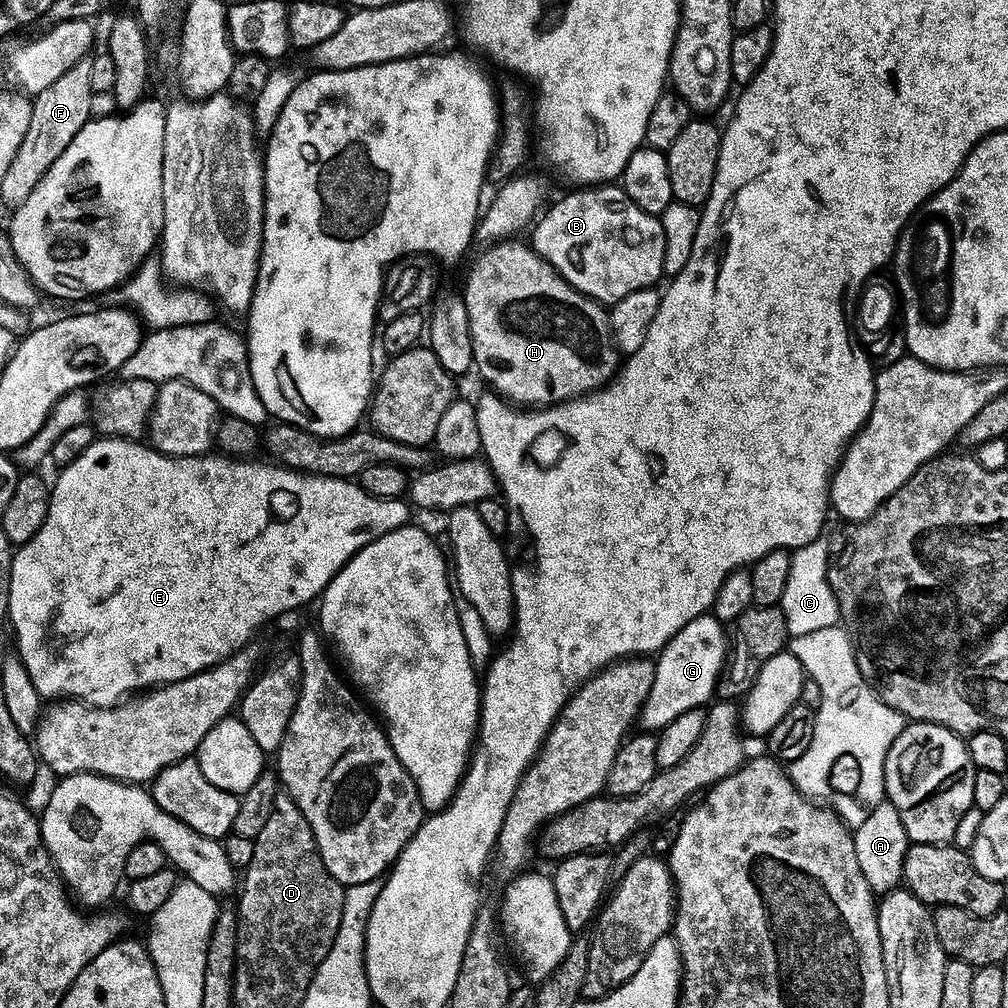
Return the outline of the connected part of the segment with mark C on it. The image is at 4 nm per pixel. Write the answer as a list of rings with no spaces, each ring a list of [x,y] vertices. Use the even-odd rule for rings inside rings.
[[[826,536],[820,537],[812,544],[799,548],[793,553],[790,579],[783,594],[781,613],[787,620],[791,637],[805,636],[822,629],[835,628],[839,625],[840,607],[837,596],[829,584],[828,570],[832,561],[830,542]]]

